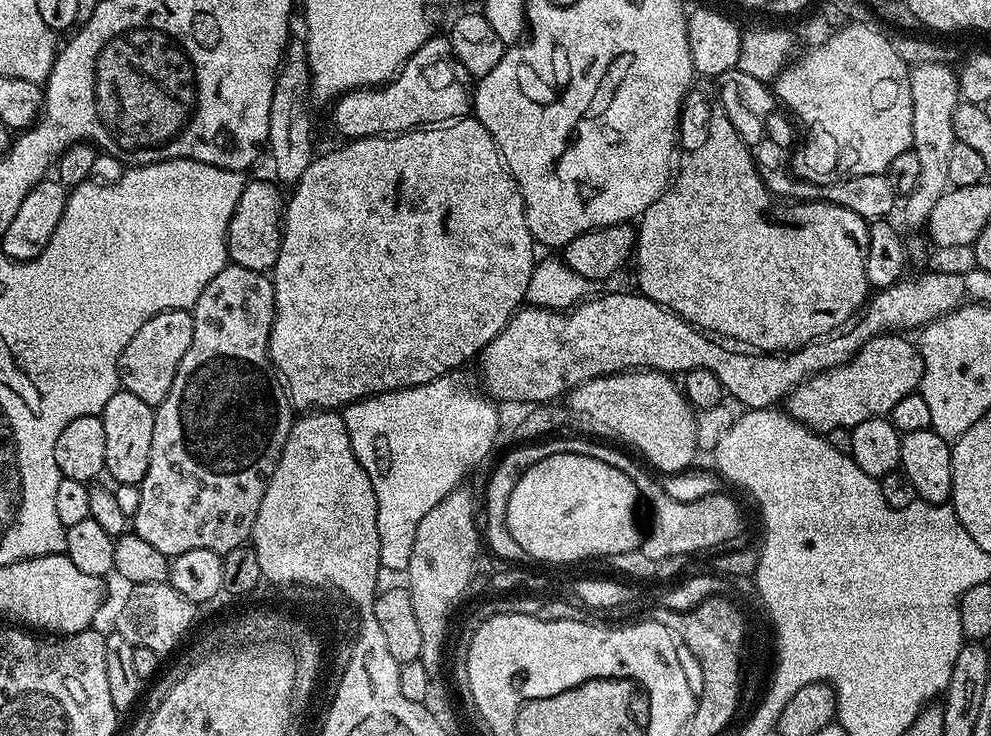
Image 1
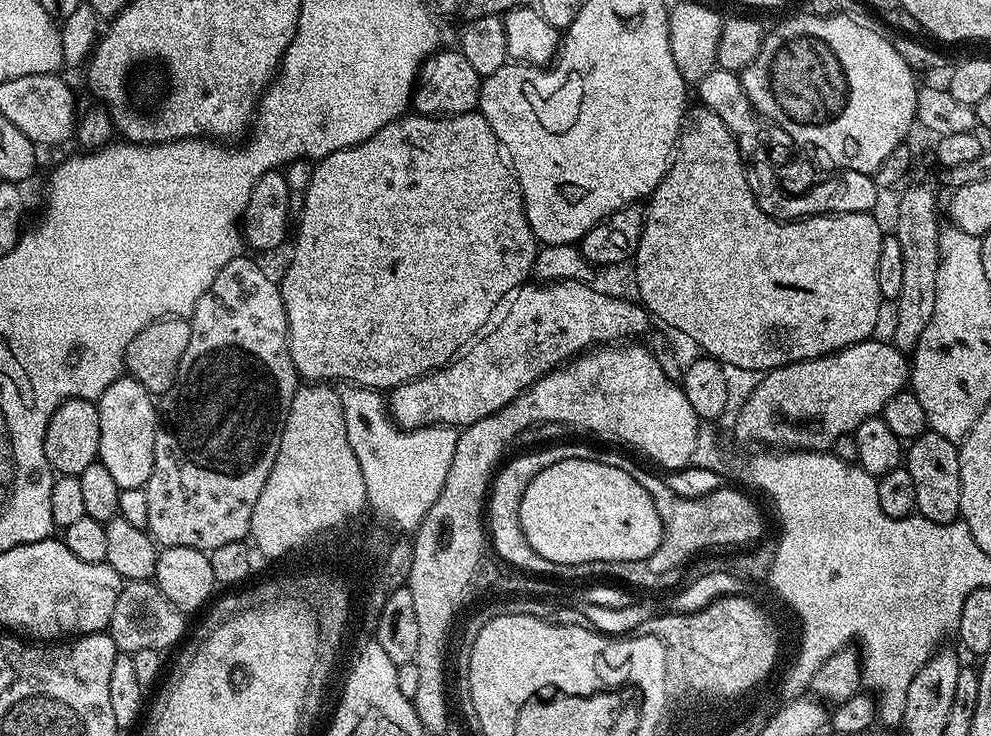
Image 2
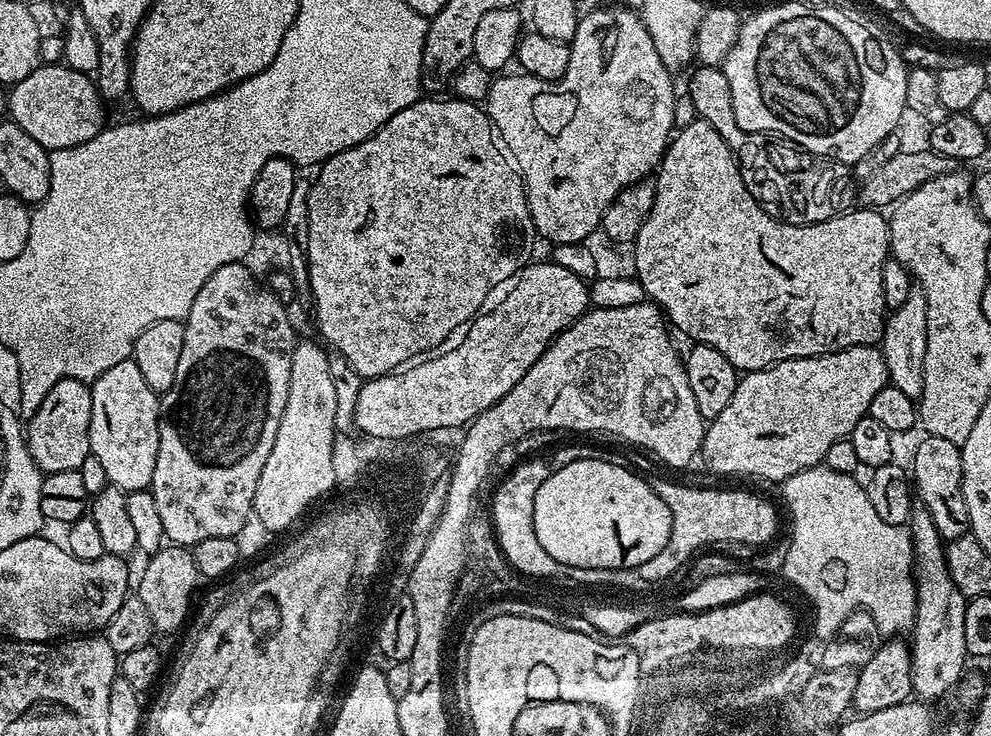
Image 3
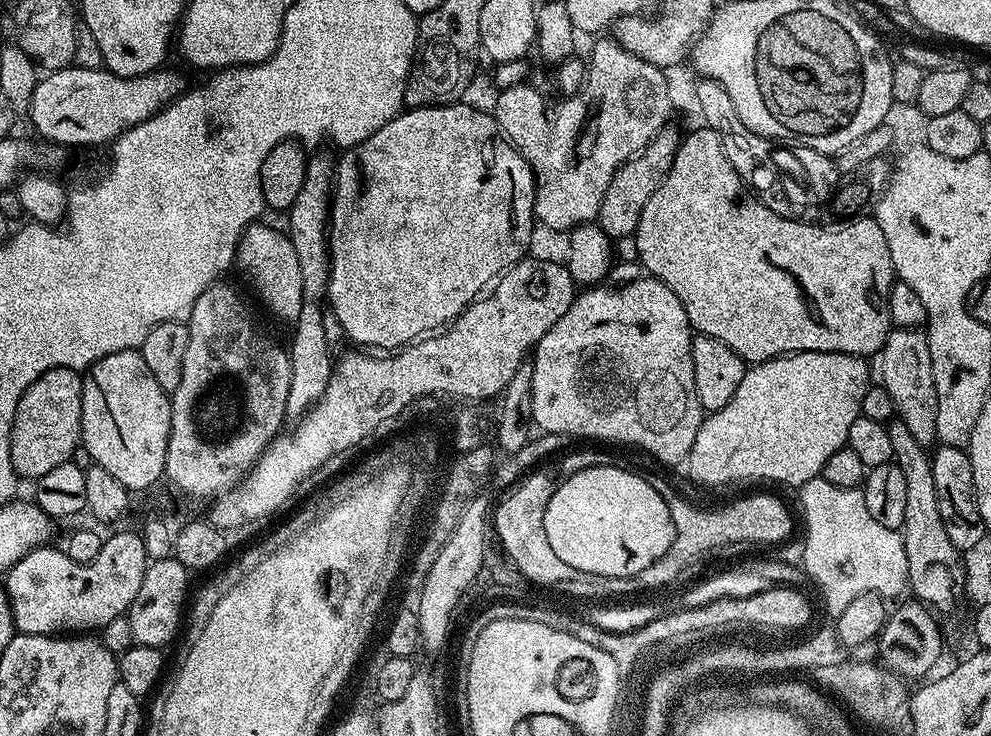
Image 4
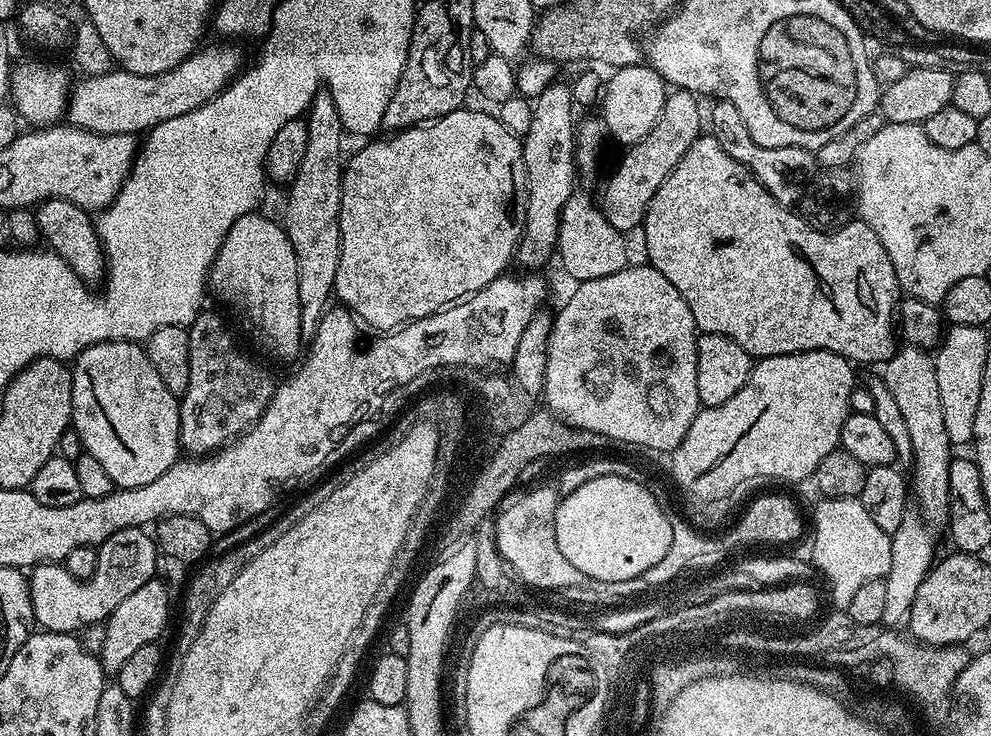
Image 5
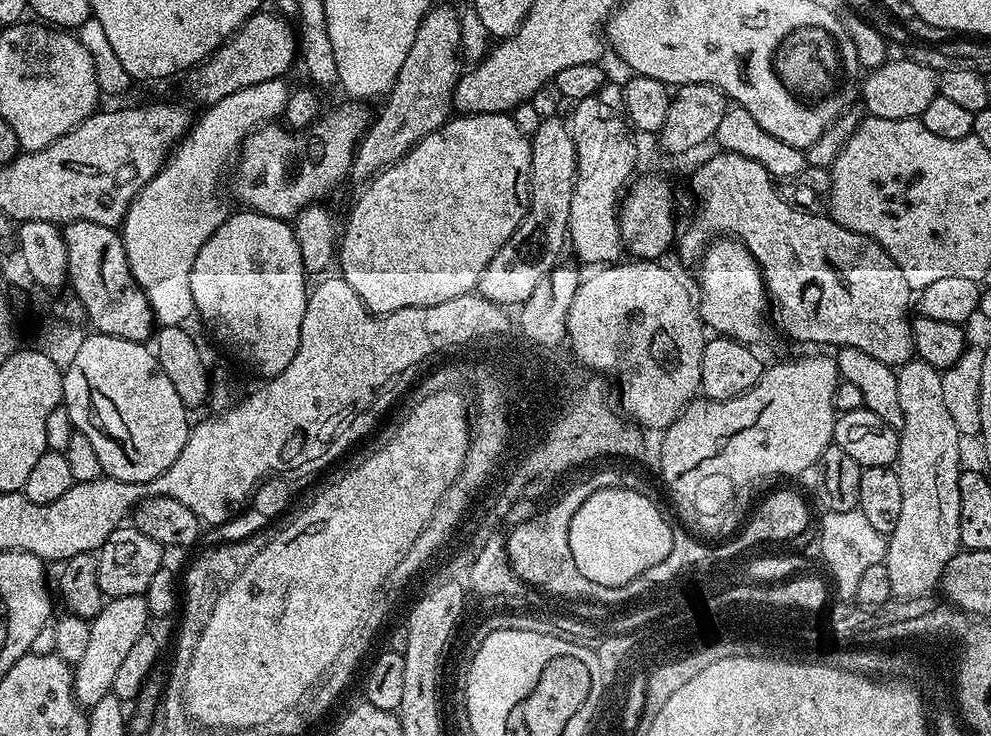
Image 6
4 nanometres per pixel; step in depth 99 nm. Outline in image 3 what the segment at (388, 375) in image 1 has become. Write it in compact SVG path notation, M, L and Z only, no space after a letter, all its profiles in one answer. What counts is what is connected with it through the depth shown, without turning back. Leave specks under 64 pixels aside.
M421 98L406 106L406 110L398 110L398 114L394 114L394 118L390 118L390 122L382 125L373 136L366 138L366 142L350 150L342 150L342 154L334 154L334 158L325 160L319 165L317 172L320 173L311 181L308 264L316 328L320 331L319 339L335 355L343 356L344 361L350 362L352 371L361 378L385 376L387 372L403 369L409 362L439 349L439 344L455 328L463 329L485 307L483 304L487 302L488 295L499 284L507 285L533 259L532 243L537 243L538 240L536 228L530 218L524 180L516 171L515 164L506 155L487 111L479 103L471 100L428 99L432 100Z

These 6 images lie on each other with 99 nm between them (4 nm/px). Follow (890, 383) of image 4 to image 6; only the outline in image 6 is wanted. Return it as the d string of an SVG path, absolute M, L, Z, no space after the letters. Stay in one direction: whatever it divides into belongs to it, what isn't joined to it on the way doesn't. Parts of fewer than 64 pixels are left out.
M913 358L897 371L896 377L898 378L898 402L902 406L902 422L904 423L898 429L900 434L900 453L896 455L896 463L894 465L896 473L898 473L902 482L902 515L898 517L898 526L894 526L894 530L887 537L886 551L882 562L886 566L886 570L890 570L890 590L893 597L899 599L918 599L920 596L929 595L939 585L940 578L944 575L946 566L953 560L956 553L961 551L960 531L958 530L958 514L960 513L958 510L958 478L962 471L962 465L960 465L960 443L962 443L962 437L958 426L954 426L954 421L950 418L950 413L946 410L946 402L942 399L941 373L937 369L932 368L924 360Z

